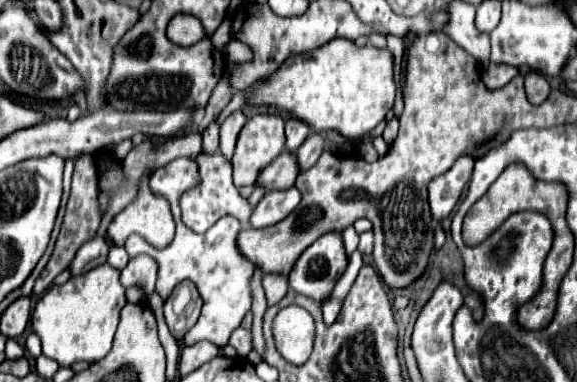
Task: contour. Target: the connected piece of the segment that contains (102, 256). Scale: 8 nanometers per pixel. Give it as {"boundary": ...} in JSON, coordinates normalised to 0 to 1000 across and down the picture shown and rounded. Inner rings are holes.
{"boundary":[[[166,615],[163,626],[156,626],[149,641],[139,647],[132,678],[125,683],[125,694],[121,694],[125,720],[142,720],[142,715],[163,704],[170,688],[184,688],[187,652],[191,647],[184,641],[184,631],[177,620]]]}

